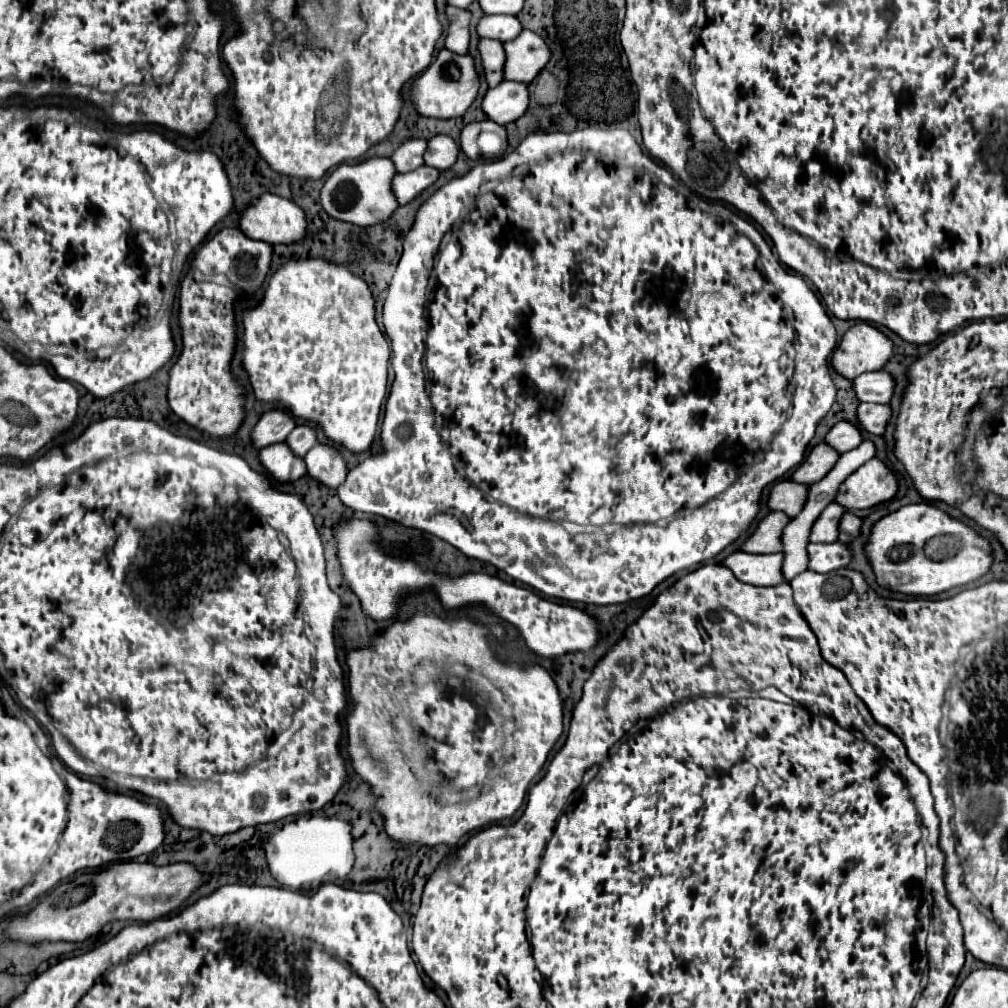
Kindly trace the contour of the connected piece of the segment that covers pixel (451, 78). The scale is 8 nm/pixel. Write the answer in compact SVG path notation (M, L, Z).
M441 50L439 56L429 64L429 70L425 70L413 86L413 102L417 112L431 118L463 116L467 108L475 102L477 94L479 94L479 74L475 68L475 60L469 54L457 56L449 50Z

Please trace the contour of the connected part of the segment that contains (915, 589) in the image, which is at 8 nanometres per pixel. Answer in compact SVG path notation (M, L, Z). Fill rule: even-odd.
M927 502L909 504L909 506L899 508L897 512L883 516L873 526L873 532L871 532L871 538L869 538L869 544L865 546L865 550L871 558L879 586L885 586L885 588L891 588L891 590L903 592L903 594L915 594L915 596L935 596L935 594L951 590L955 586L975 582L981 576L985 576L993 564L991 546L983 536L979 536L973 528L969 528L961 520L951 518L947 512L943 512L941 508L927 504ZM939 534L961 536L963 538L961 552L957 556L941 560L941 562L929 560L923 552L923 546L929 538L939 536Z

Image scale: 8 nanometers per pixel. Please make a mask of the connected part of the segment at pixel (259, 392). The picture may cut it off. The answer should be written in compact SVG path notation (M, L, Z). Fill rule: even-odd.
M309 258L309 260L289 260L287 264L283 264L271 278L263 300L255 306L249 308L243 314L243 336L245 336L245 354L243 354L243 366L251 378L251 386L255 390L255 398L263 400L263 402L279 402L289 414L311 420L315 424L319 424L325 430L325 436L333 442L343 444L345 448L349 448L351 452L363 452L369 450L373 438L375 438L375 428L377 428L377 420L379 420L379 412L381 412L381 404L387 396L387 362L389 362L389 354L391 354L391 346L389 342L383 338L377 322L375 322L375 300L371 296L371 290L367 288L367 284L353 276L349 270L345 270L343 266L325 262L321 258Z

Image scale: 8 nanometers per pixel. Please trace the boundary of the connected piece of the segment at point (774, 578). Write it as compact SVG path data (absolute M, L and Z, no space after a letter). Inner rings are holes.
M733 552L723 560L737 580L753 586L779 586L785 584L783 554L747 554Z

